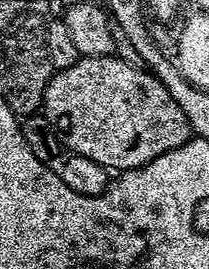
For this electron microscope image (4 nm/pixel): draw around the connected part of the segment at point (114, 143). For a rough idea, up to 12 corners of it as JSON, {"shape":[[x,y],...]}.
{"shape":[[80,56],[41,112],[68,153],[140,168],[193,136],[150,71]]}

